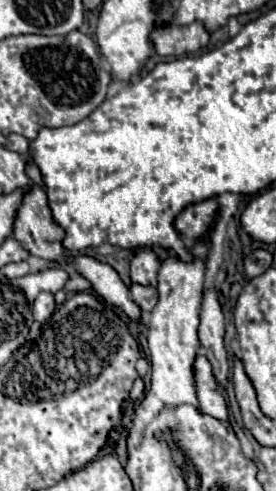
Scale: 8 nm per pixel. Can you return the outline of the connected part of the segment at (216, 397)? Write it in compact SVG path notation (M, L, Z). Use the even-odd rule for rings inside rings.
M201 353L197 355L197 359L193 363L193 379L195 379L197 399L199 399L199 409L215 419L225 421L229 417L227 403L225 403L221 389L211 373L211 363Z

